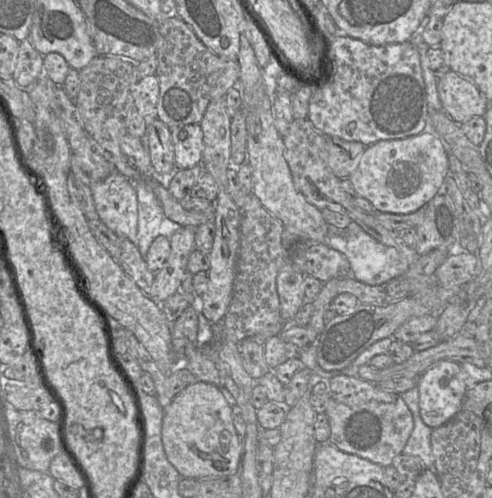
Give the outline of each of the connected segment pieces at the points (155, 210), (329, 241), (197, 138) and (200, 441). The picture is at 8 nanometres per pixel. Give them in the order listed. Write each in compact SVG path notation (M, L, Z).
M133 182L138 200L138 229L136 245L145 257L154 239L160 235L159 227L164 218L163 209L152 189L145 182Z
M350 222L348 227L340 232L329 233L324 243L343 254L350 264L351 276L367 285L375 286L383 284L393 278L401 276L409 267L406 259L396 249L383 245L354 222Z
M199 124L169 128L177 169L187 169L202 164L203 133Z
M196 380L164 408L162 443L168 461L183 478L215 478L238 473L241 441L233 424L232 409L222 389Z

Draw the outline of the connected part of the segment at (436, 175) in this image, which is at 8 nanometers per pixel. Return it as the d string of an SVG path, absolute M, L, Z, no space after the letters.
M428 128L408 138L383 140L367 146L348 179L357 194L368 200L376 212L405 215L426 206L448 173L448 156L438 134Z

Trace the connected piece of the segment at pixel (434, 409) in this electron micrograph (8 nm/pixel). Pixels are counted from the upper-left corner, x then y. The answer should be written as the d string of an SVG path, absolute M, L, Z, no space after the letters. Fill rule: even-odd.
M452 360L432 365L418 377L417 386L421 418L432 429L457 414L468 390L460 364Z

